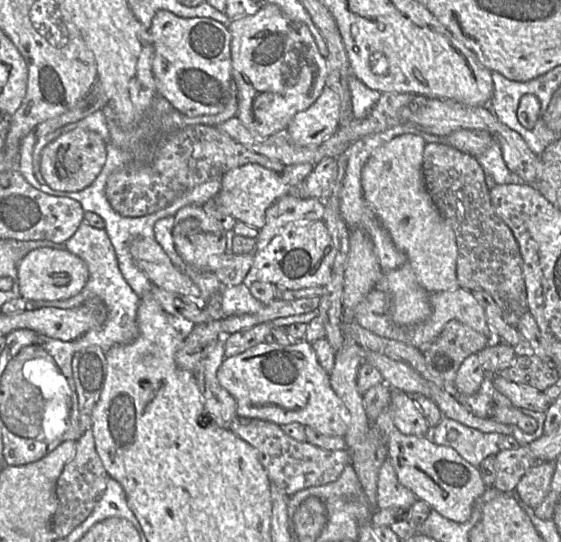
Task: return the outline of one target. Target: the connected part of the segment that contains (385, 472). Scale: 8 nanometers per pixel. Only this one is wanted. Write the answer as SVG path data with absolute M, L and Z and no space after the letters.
M387 458L378 473L378 508L401 508L408 510L418 498L397 477L395 469Z

